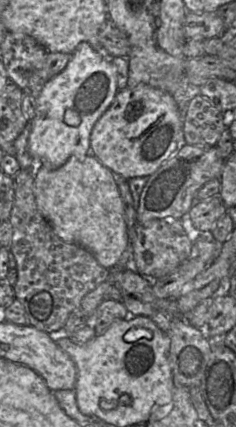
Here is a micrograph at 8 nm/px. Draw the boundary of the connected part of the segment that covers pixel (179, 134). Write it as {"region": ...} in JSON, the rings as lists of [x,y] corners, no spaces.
{"region":[[[146,84],[124,88],[95,123],[90,135],[90,152],[109,170],[126,180],[149,177],[183,143],[183,115],[166,91]]]}

